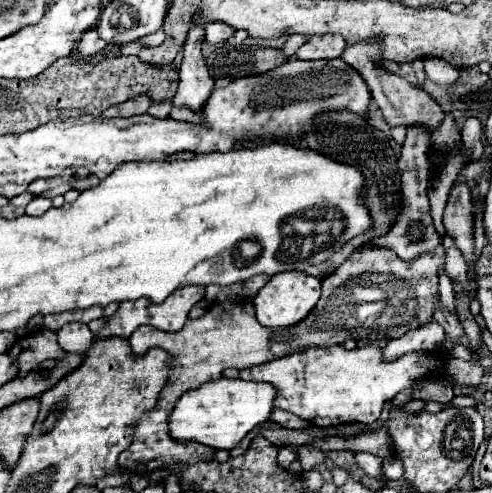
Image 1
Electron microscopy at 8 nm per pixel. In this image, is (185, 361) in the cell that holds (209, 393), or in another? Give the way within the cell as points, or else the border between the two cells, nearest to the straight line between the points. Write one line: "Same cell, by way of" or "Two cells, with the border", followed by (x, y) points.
Two cells, with the border (215, 450), (196, 441), (179, 441), (172, 438), (169, 431), (169, 417), (182, 394), (197, 390), (200, 386), (223, 377)

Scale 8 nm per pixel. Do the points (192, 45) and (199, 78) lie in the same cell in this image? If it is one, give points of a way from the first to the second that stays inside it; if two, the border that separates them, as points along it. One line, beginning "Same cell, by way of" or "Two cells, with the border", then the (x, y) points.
Same cell, by way of (193, 63)

